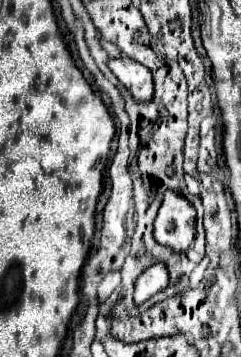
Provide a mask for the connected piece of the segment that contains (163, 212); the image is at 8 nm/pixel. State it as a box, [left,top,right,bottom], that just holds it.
[154,191,196,253]

